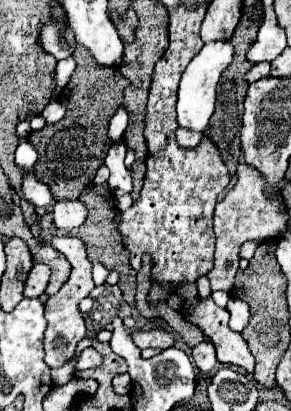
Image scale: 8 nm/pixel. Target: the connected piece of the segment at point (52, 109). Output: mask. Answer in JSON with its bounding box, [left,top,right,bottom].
[41,101,65,123]

